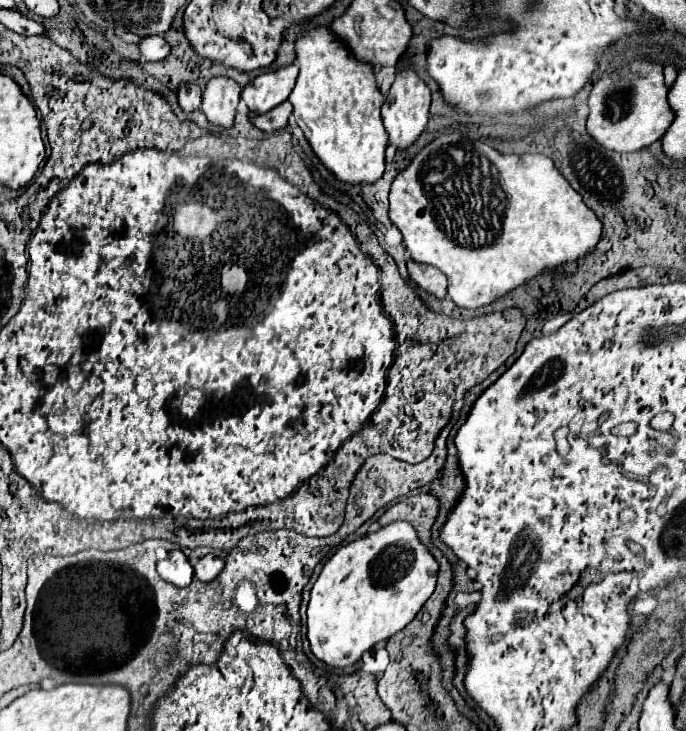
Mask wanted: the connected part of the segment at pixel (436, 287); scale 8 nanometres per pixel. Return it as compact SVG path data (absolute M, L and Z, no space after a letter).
M408 260L408 274L410 274L412 282L416 286L420 286L422 290L426 290L428 294L436 296L438 300L446 298L448 280L438 268L434 268L430 264L416 264L416 262Z

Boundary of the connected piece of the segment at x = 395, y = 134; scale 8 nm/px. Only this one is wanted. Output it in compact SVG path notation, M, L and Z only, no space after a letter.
M400 70L396 74L396 80L394 80L394 84L384 100L384 106L382 106L382 120L384 120L384 128L388 132L390 146L394 146L398 152L410 148L424 132L424 128L428 124L430 100L432 98L430 98L428 86L412 70Z

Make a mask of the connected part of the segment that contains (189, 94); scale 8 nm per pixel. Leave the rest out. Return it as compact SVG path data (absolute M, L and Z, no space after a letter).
M182 86L182 90L178 92L178 102L180 108L188 114L188 112L196 112L200 108L200 100L202 98L202 90L196 86Z

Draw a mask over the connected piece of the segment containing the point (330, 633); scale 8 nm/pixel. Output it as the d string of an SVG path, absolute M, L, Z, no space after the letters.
M408 522L388 524L344 544L322 568L308 604L308 640L312 654L328 666L348 668L378 642L400 632L430 598L438 562L418 542Z

